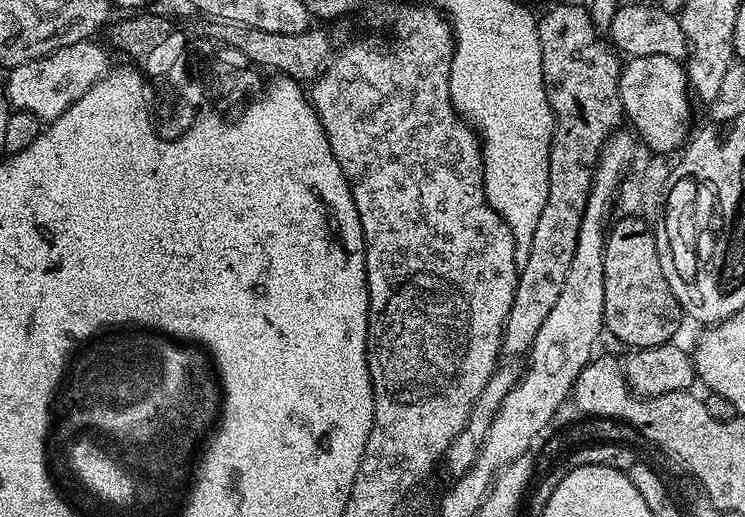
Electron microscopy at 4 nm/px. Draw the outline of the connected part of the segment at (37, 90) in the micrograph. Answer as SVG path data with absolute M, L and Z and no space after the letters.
M95 39L83 40L74 46L59 48L49 56L22 62L8 75L6 99L13 109L32 112L41 122L56 120L94 84L110 71L109 49Z

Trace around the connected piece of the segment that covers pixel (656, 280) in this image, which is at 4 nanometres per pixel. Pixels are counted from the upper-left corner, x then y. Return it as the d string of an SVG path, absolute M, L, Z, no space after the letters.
M643 215L624 216L616 225L607 229L604 237L604 326L607 335L629 344L629 349L649 348L669 343L680 324L682 309L672 293L672 282L666 278L662 270L662 262L658 258L658 246Z

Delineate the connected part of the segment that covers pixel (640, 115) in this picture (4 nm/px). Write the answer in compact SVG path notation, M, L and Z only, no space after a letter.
M666 54L631 57L620 70L620 97L627 123L629 120L633 124L631 127L634 129L639 143L643 147L645 144L649 148L647 150L649 153L672 154L676 147L679 149L689 139L688 115L692 112L693 101L690 99L688 87L688 70L681 61L666 58Z

